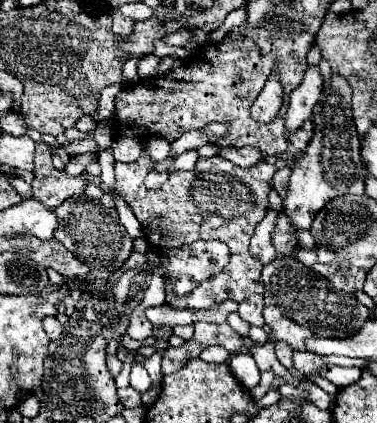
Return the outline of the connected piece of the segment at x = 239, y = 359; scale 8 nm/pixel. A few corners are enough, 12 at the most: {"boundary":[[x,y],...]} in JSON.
{"boundary":[[249,353],[233,355],[229,367],[245,387],[259,383],[259,367]]}

